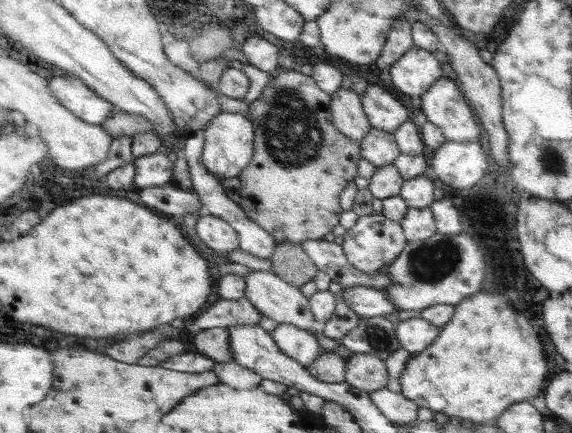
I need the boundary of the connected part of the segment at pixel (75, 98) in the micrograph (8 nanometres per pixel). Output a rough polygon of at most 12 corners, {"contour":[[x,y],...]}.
{"contour":[[77,74],[53,76],[49,90],[73,114],[103,124],[115,106]]}

